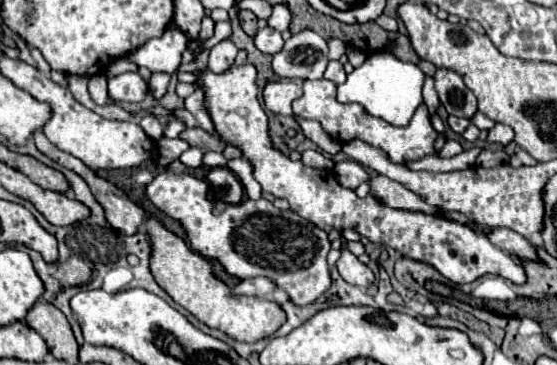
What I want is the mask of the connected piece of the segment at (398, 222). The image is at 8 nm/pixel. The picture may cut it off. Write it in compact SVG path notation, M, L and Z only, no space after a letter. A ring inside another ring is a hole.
M253 64L231 66L227 68L227 72L221 74L215 74L209 68L203 68L199 72L195 70L193 74L197 76L195 84L199 84L205 94L205 106L215 126L215 134L225 144L241 150L243 158L253 166L253 176L261 184L263 192L269 192L277 198L285 198L291 210L303 216L305 220L311 220L325 232L331 232L333 228L339 232L353 228L369 242L391 246L407 258L435 266L445 278L455 284L467 284L485 274L501 276L505 280L511 280L513 284L525 282L525 272L519 260L507 256L507 252L495 248L487 240L487 236L473 232L465 224L433 218L423 212L395 210L383 206L371 194L367 198L357 198L353 190L343 188L337 182L333 172L315 170L305 166L303 162L293 162L289 156L277 150L269 134L269 118L257 100L257 68ZM313 196L319 198L319 202L311 202Z

